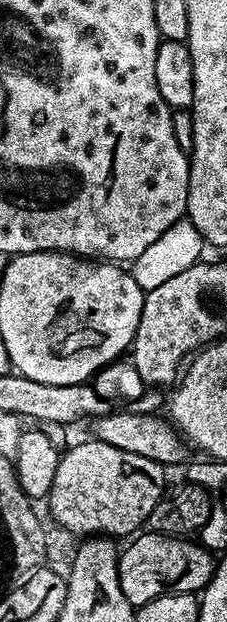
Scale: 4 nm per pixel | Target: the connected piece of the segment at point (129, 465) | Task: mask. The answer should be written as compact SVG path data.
M87 438L83 444L75 443L61 453L56 478L52 478L49 498L53 520L78 538L91 534L129 537L149 521L152 506L166 491L168 479L162 472L163 465L140 458L140 454L128 454L128 450L116 450L108 442Z

